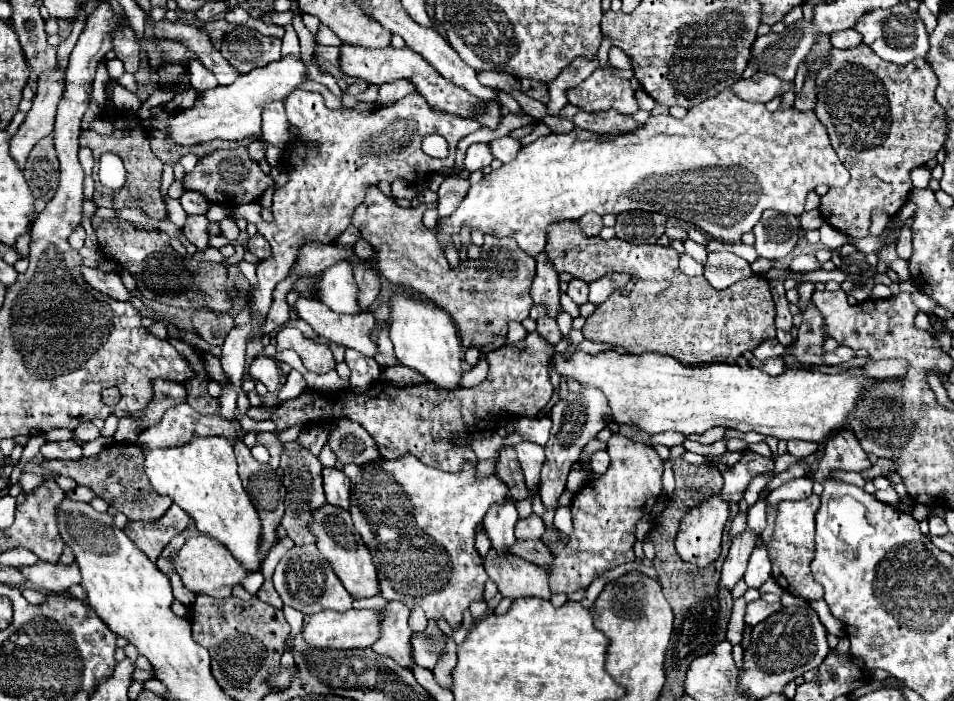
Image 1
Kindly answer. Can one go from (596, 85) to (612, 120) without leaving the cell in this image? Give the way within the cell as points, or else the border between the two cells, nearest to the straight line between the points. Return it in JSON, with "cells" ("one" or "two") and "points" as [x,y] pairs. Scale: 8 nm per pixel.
{"cells":"two","points":[[569,102],[587,112],[615,109],[624,115],[632,115]]}

